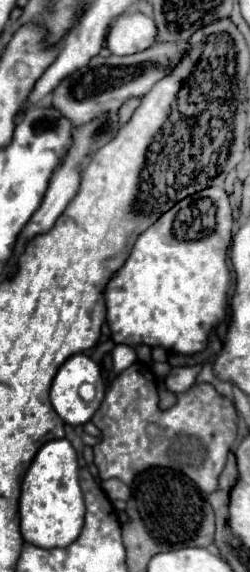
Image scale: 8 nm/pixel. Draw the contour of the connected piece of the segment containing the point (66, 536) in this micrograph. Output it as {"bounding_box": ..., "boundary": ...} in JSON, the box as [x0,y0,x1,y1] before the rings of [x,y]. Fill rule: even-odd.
{"bounding_box":[19,439,85,549],"boundary":[[[67,439],[49,441],[35,455],[23,483],[19,497],[19,517],[21,517],[21,535],[27,543],[53,549],[71,545],[83,527],[85,503],[79,487],[79,463],[77,453]]]}

